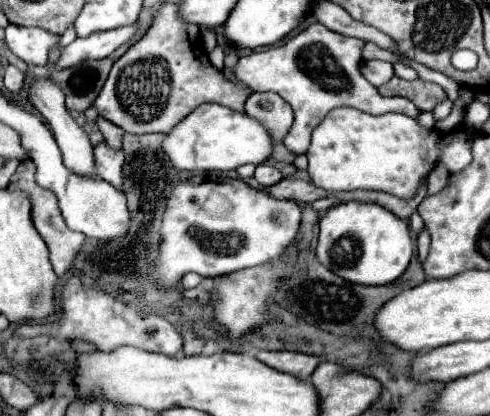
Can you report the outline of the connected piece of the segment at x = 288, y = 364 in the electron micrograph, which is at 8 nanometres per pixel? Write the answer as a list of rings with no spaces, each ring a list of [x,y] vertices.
[[[261,350],[257,354],[257,360],[265,362],[267,366],[281,370],[281,372],[291,372],[293,376],[301,376],[303,380],[309,380],[317,364],[321,362],[321,356],[311,356],[311,354],[301,354],[301,352],[269,352]]]

